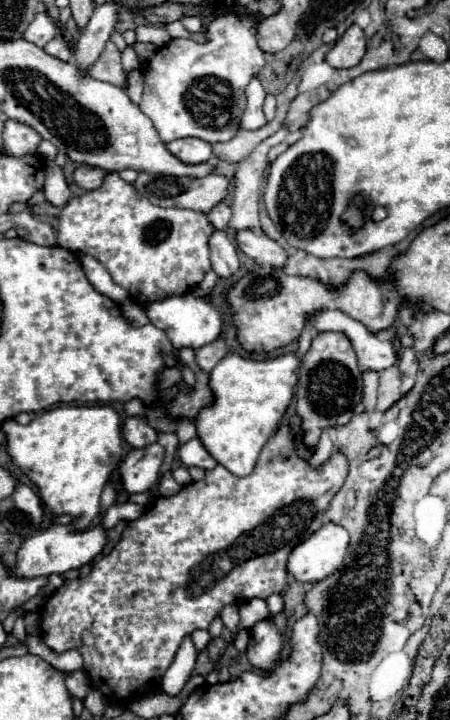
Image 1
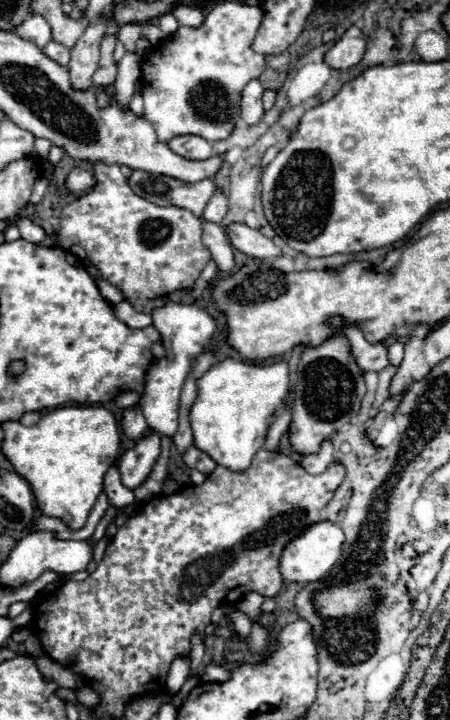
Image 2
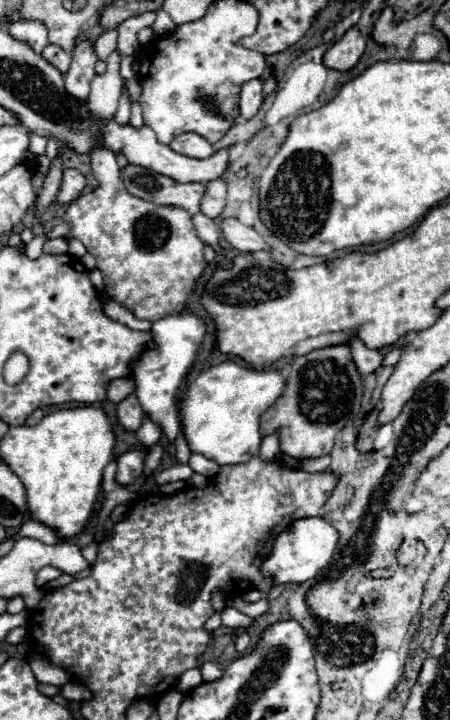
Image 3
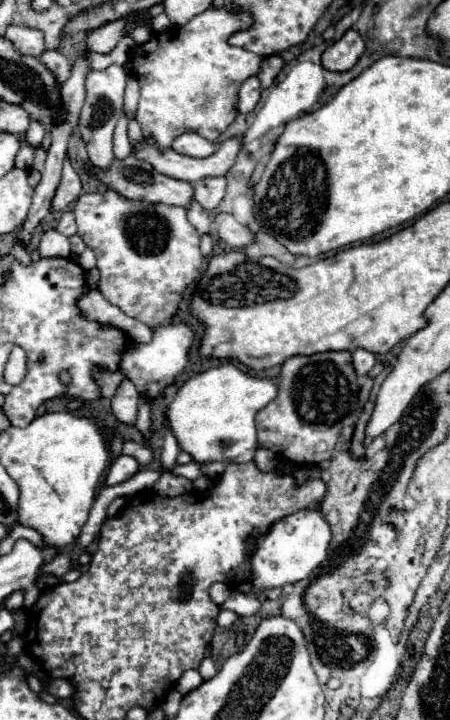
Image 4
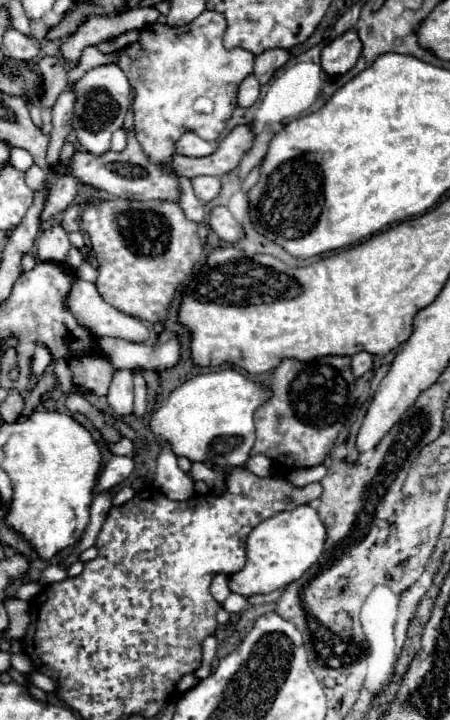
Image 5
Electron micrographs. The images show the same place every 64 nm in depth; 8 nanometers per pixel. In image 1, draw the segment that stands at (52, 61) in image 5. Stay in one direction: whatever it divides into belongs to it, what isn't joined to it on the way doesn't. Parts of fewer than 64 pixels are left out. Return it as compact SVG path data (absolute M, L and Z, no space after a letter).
M62 38L50 40L50 42L44 46L44 50L46 50L50 56L56 56L56 58L60 58L60 60L64 60L64 62L70 62L70 60L72 60L72 52L70 52L68 44L66 44Z

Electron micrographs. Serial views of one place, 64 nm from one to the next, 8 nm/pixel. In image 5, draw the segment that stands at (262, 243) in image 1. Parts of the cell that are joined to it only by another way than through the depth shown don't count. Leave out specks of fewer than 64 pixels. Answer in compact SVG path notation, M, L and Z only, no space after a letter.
M216 206L210 212L210 228L226 242L236 242L242 236L242 226L232 218L226 206Z

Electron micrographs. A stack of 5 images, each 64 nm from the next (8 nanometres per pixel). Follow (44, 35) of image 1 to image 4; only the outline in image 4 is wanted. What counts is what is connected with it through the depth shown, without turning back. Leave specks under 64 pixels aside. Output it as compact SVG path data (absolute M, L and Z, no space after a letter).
M8 26L6 38L12 40L12 44L16 44L16 48L20 48L20 52L24 52L26 56L40 56L46 50L42 32L28 26Z

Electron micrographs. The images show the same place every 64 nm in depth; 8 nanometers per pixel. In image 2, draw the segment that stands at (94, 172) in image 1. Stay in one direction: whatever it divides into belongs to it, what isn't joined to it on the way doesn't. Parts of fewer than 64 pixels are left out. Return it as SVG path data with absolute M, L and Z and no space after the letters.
M74 168L74 170L70 170L70 174L66 176L66 190L68 190L70 194L80 194L80 192L92 188L92 186L94 186L92 174L86 172L86 170L82 170L82 168Z

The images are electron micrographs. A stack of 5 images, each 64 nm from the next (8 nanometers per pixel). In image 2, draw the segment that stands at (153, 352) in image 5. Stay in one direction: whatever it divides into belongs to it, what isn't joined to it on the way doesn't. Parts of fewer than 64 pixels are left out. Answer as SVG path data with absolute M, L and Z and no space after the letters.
M168 302L164 308L152 312L154 328L162 336L162 346L166 350L164 358L156 358L156 364L148 368L148 380L144 380L144 394L140 398L140 408L148 420L148 426L162 436L174 436L178 428L178 398L182 384L190 372L192 362L204 350L206 342L214 334L214 320L202 308L194 304L174 304Z

